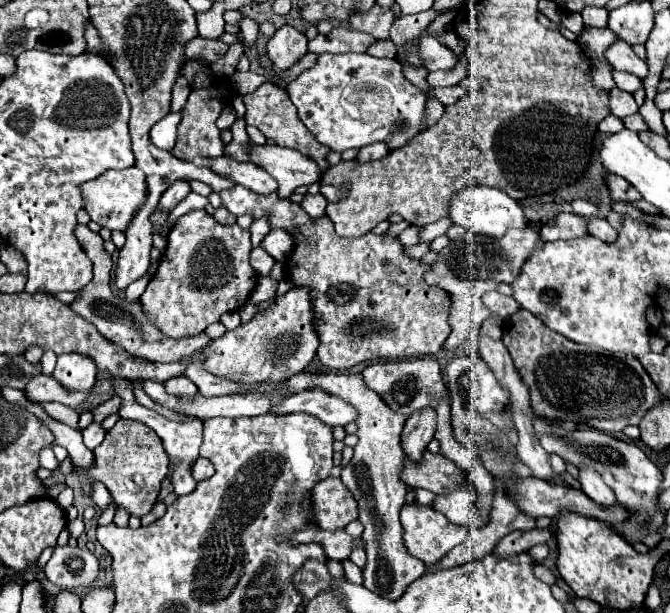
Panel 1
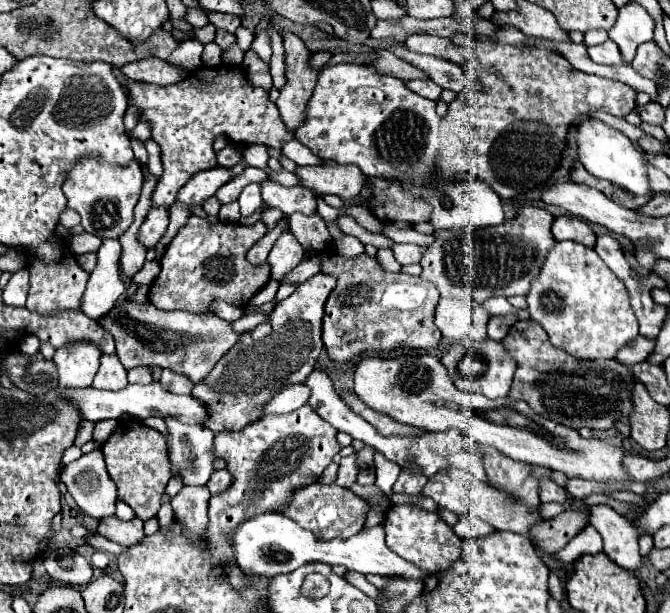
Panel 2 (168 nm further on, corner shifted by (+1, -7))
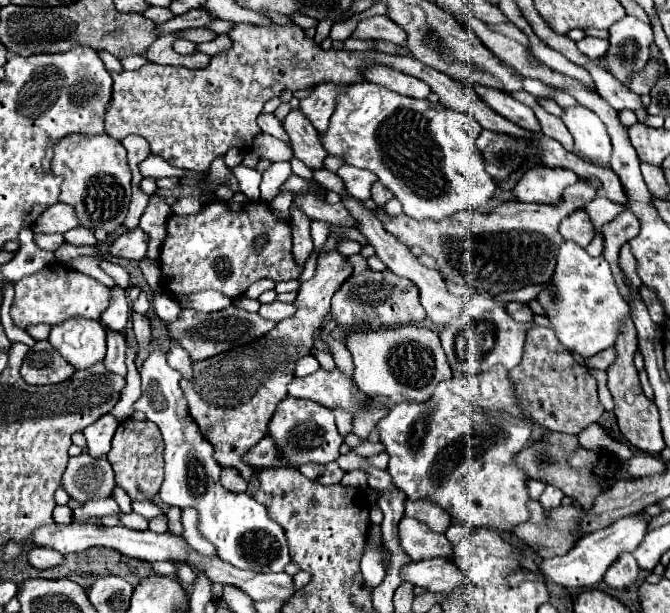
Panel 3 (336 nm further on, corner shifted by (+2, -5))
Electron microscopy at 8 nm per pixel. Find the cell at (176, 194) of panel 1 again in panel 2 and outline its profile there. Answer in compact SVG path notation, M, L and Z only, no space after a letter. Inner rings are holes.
M154 208L148 212L148 216L140 228L140 240L146 248L154 248L158 244L158 240L164 236L164 232L168 228L168 214L170 214L170 210L164 210L164 208Z

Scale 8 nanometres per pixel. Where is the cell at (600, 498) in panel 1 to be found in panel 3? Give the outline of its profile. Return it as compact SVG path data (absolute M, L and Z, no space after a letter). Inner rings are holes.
M623 554L607 572L603 582L613 590L625 590L629 588L639 574L639 566L631 554Z

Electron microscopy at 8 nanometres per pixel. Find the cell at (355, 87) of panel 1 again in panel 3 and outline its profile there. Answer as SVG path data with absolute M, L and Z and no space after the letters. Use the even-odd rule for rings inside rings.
M361 82L351 84L345 92L339 94L329 130L327 134L321 134L321 142L329 154L343 156L347 164L373 172L379 182L389 188L403 204L403 212L415 220L441 220L465 208L483 212L495 192L495 182L485 172L483 156L475 146L463 146L463 152L459 148L449 148L441 128L445 128L445 108L441 104L407 98L387 88L379 88L377 84Z

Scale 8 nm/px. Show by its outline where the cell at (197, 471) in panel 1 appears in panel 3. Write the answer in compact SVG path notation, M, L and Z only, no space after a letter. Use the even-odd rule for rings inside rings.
M223 468L223 472L221 472L221 484L223 484L223 488L227 488L231 492L247 492L247 482L233 468Z

